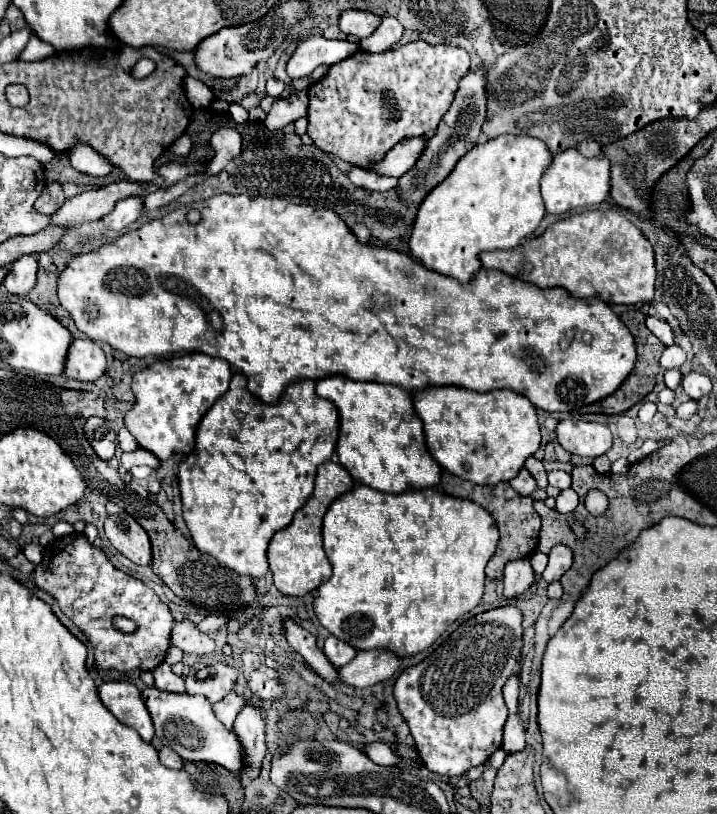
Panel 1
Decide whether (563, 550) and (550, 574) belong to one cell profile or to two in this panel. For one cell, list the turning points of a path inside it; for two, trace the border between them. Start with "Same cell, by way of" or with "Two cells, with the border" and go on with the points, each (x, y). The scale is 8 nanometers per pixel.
Same cell, by way of (558, 560)

